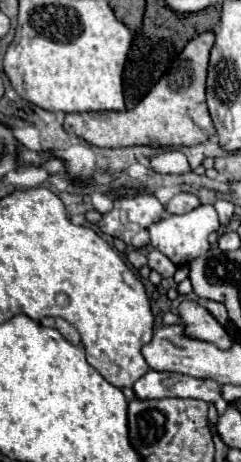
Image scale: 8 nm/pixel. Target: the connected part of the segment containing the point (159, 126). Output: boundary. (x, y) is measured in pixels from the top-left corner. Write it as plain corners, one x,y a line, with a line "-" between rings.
204,31
188,41
178,57
176,71
160,77
160,81
150,89
150,93
130,111
90,111
90,113
68,113
66,129
74,131
80,139
96,147
178,147
178,145
198,145
214,135
214,125
208,115
204,87
208,55
214,45
214,33

